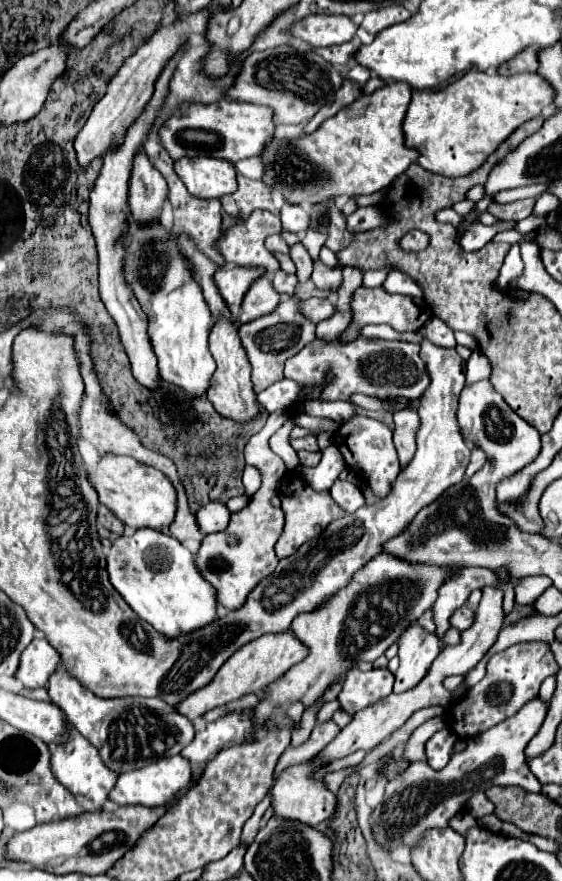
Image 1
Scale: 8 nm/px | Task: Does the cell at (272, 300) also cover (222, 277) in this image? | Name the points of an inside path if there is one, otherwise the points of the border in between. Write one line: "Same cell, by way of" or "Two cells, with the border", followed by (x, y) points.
Two cells, with the border (238, 323), (241, 315), (241, 304), (244, 295), (247, 294), (250, 285), (255, 280), (259, 280), (261, 276), (265, 275)

